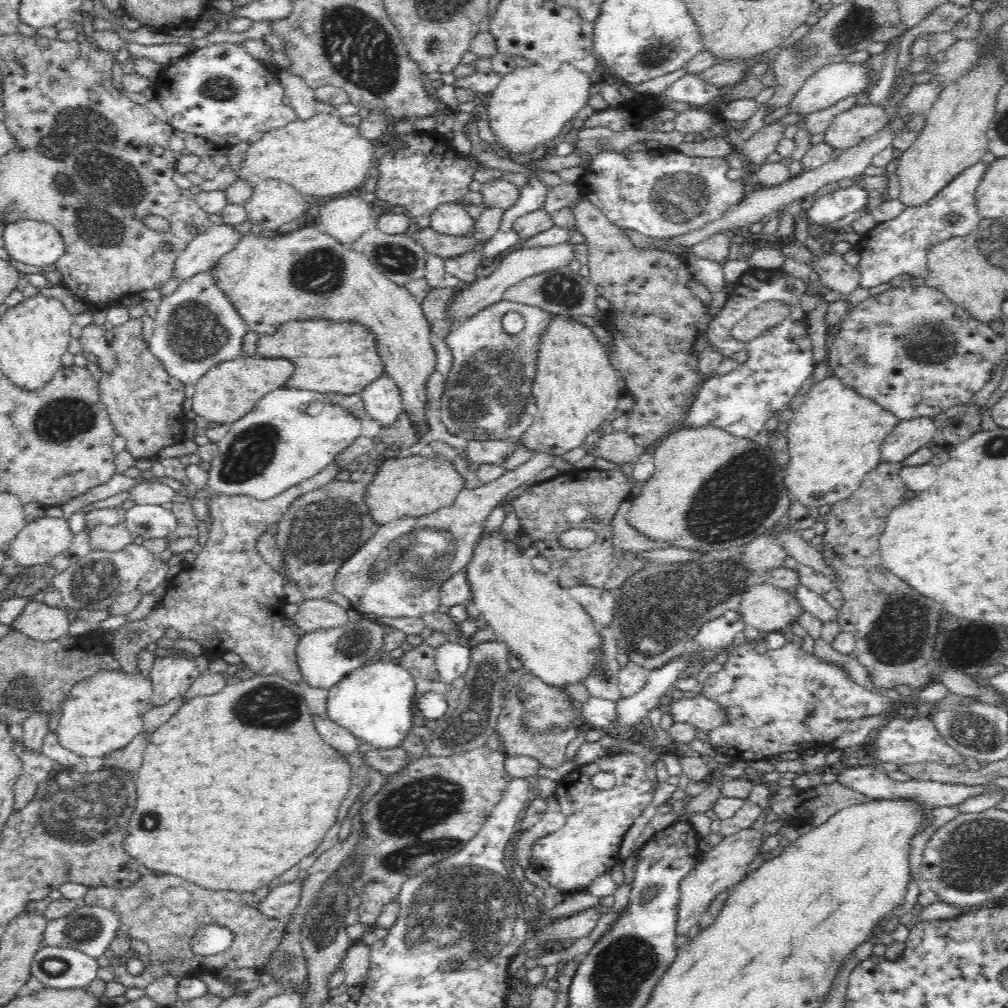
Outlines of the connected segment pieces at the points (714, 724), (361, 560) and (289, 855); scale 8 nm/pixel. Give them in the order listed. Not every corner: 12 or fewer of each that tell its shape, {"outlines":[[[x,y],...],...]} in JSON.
{"outlines":[[[703,695],[673,700],[675,722],[706,733],[731,720]],[[550,466],[516,470],[426,516],[400,517],[338,568],[360,613],[421,617],[470,564],[496,504]],[[305,683],[152,734],[124,848],[254,892],[312,854],[351,765]]]}

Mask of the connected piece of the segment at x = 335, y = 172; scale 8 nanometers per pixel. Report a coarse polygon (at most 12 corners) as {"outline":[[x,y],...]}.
{"outline":[[337,114],[297,118],[245,150],[239,178],[306,196],[360,187],[381,144]]}

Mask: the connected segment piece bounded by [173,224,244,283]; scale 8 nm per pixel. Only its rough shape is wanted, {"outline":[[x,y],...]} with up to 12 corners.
{"outline":[[228,224],[196,236],[176,258],[184,283],[214,269],[242,236]]}

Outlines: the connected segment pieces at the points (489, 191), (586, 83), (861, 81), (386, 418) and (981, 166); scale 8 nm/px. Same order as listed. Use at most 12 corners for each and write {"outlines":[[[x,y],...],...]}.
{"outlines":[[[505,178],[481,184],[485,209],[506,211],[518,202],[520,187]],[[568,62],[502,75],[482,112],[493,146],[524,155],[588,104]],[[865,62],[822,66],[787,105],[807,117],[862,92]],[[386,372],[361,397],[384,427],[403,411],[402,393]],[[965,168],[928,204],[877,223],[854,246],[860,287],[928,275],[929,248],[981,222]]]}

